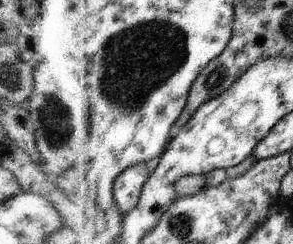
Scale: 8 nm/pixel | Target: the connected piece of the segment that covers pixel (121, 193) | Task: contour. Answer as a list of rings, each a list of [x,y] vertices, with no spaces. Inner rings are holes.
[[[136,164],[134,168],[124,172],[116,182],[116,202],[119,203],[120,212],[126,217],[140,206],[144,188],[150,180],[148,164]]]

